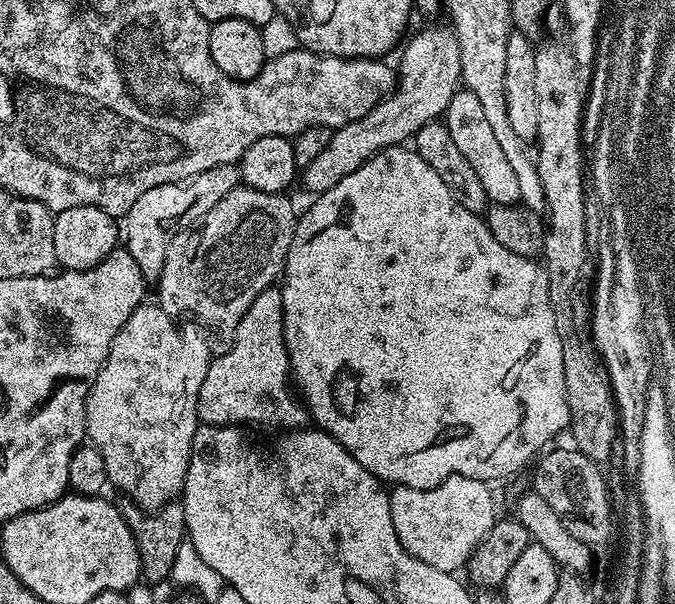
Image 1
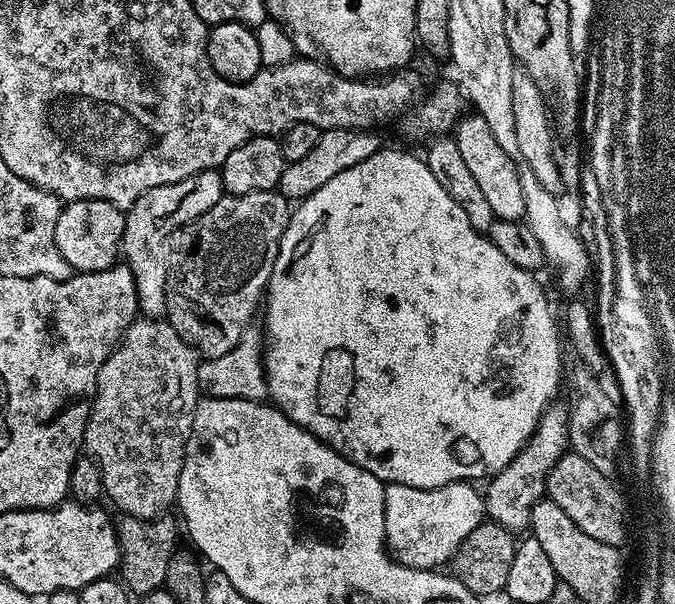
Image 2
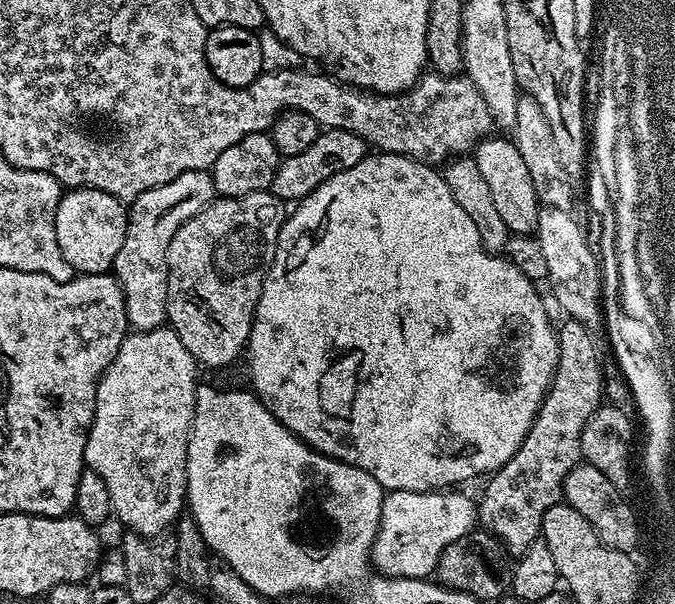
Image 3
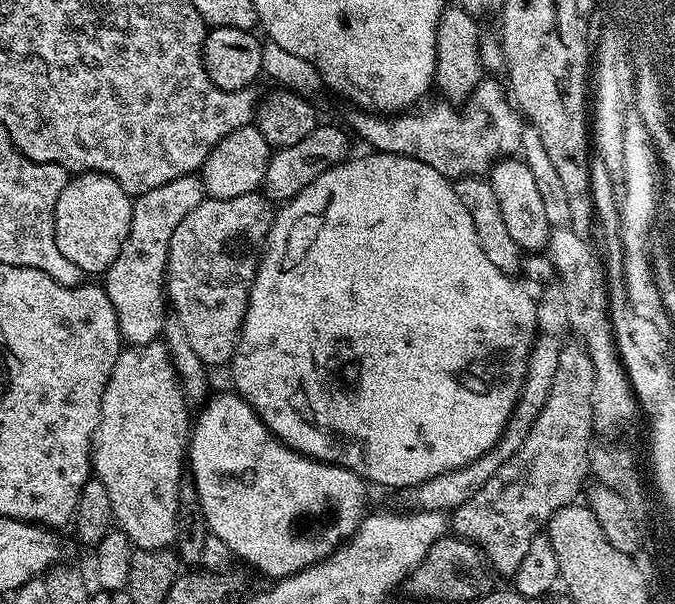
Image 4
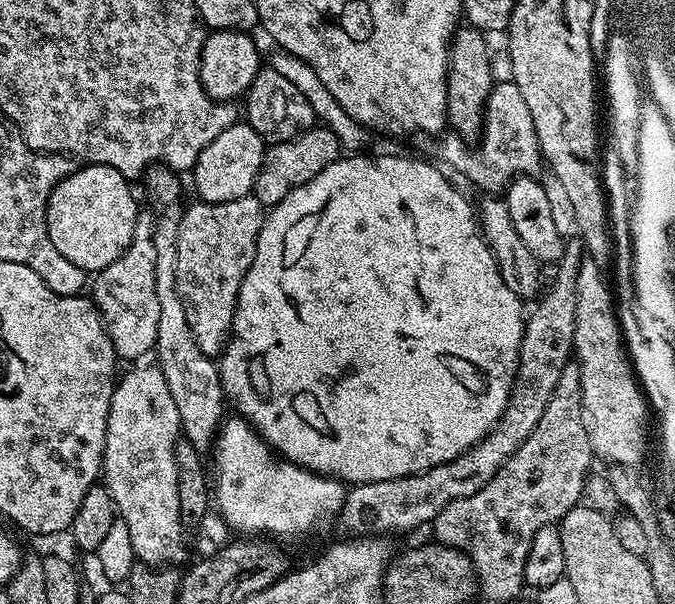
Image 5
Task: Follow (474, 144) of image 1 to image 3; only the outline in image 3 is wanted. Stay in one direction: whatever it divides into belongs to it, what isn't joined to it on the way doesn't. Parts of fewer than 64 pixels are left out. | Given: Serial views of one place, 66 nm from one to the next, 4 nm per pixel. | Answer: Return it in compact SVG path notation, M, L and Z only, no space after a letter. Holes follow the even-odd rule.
M489 135L480 141L474 149L474 159L482 179L490 186L490 194L494 198L494 206L506 222L509 233L518 236L530 236L539 226L539 212L542 207L538 194L535 193L529 171L526 170L525 159L516 149L511 139Z

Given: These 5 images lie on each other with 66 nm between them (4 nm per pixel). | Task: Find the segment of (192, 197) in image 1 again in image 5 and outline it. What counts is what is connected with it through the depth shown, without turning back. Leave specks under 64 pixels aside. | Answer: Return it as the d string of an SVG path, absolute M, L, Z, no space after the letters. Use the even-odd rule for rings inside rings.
M141 211L136 218L134 238L128 249L110 266L95 273L90 296L100 317L104 319L108 337L121 361L136 362L153 351L158 338L158 290L154 290L154 216L151 211Z

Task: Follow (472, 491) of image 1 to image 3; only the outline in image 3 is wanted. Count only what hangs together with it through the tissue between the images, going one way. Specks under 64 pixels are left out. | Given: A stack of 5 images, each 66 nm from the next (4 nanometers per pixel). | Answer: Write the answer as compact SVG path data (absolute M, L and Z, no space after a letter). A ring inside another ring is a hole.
M398 490L397 492L388 492L382 502L382 514L380 515L380 525L376 527L376 537L372 543L372 551L370 553L370 564L379 575L390 576L393 578L410 578L411 580L423 580L431 577L436 570L436 563L442 554L442 550L446 550L446 546L450 546L450 542L458 542L463 536L467 536L473 531L478 524L478 504L475 499L472 500L464 493L464 490L441 490L438 492L411 492L410 490Z

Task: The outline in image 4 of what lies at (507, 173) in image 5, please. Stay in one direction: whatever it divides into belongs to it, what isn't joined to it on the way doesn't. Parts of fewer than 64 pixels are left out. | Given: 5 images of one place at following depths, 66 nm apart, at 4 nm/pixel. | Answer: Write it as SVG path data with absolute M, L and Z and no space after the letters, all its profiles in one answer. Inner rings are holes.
M491 78L481 80L461 108L447 102L441 102L441 104L424 102L407 112L395 114L352 110L352 113L348 116L349 125L347 124L347 127L353 133L356 131L369 144L367 146L369 149L389 152L395 156L414 158L418 162L426 162L426 166L434 166L434 170L438 170L438 174L443 176L449 178L459 178L467 175L484 176L497 160L515 157L521 151L523 134L526 129L525 117L510 99L505 85L500 84L491 80Z

